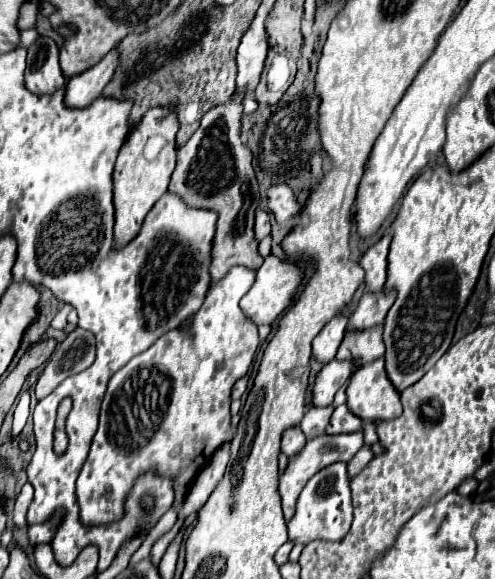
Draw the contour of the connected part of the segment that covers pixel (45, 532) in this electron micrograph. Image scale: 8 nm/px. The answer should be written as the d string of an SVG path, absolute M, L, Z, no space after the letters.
M58 510L56 516L44 524L34 524L28 528L28 538L30 538L30 544L36 546L36 544L48 544L54 536L54 530L56 530L56 524L58 524L58 518L64 516L64 510Z

